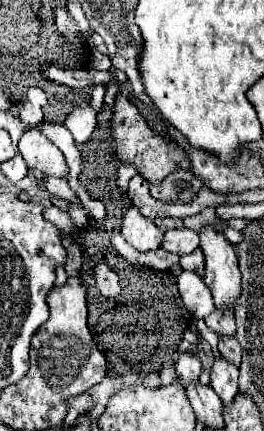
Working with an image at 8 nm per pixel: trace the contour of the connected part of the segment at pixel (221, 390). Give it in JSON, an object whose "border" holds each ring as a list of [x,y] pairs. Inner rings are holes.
{"border":[[[223,359],[215,361],[211,371],[211,387],[225,405],[233,405],[233,399],[239,393],[237,377],[239,377],[237,367],[231,367],[231,363],[225,363]]]}

